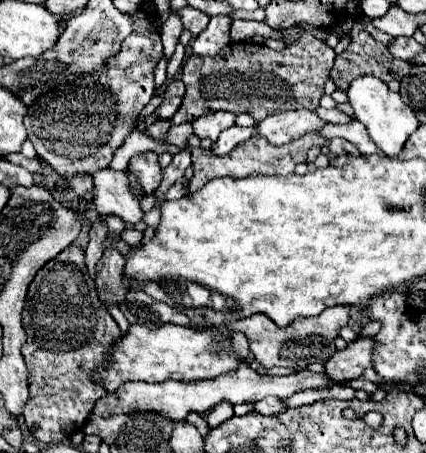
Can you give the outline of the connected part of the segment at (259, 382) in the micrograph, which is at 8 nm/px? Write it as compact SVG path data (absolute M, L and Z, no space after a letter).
M240 363L236 371L218 375L214 379L206 379L202 383L122 383L114 393L108 393L100 397L92 409L94 415L100 417L112 417L118 413L126 413L130 409L140 411L156 411L160 415L166 415L170 419L182 421L190 411L196 411L200 415L206 415L212 407L216 407L220 401L230 403L254 403L268 395L286 399L302 389L318 389L318 387L330 387L330 379L324 379L322 373L310 373L310 371L298 371L288 377L272 377L272 375L258 375L254 369L250 369L248 363Z

